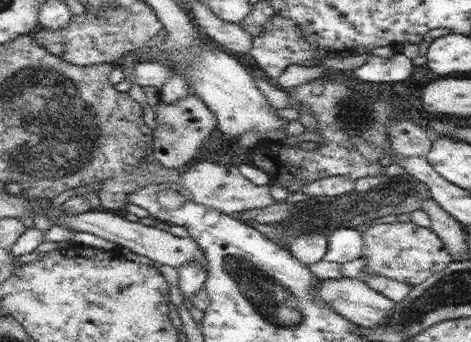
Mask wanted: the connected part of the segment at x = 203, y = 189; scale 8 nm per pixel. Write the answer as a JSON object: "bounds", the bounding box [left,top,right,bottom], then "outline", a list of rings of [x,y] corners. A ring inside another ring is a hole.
{"bounds":[180,162,276,216],"outline":[[[200,162],[194,164],[190,170],[180,174],[180,182],[184,188],[190,190],[190,196],[196,204],[204,204],[208,208],[216,208],[228,216],[244,212],[244,210],[254,210],[254,208],[266,208],[272,206],[276,200],[270,198],[268,194],[268,184],[266,186],[256,186],[248,178],[242,176],[242,172],[234,166],[218,166],[212,162]]]}

